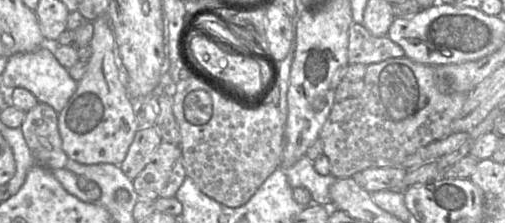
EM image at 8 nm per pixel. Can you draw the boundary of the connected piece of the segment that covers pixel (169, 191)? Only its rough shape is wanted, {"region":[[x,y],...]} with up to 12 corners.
{"region":[[161,142],[133,186],[139,200],[175,196],[180,145]]}

